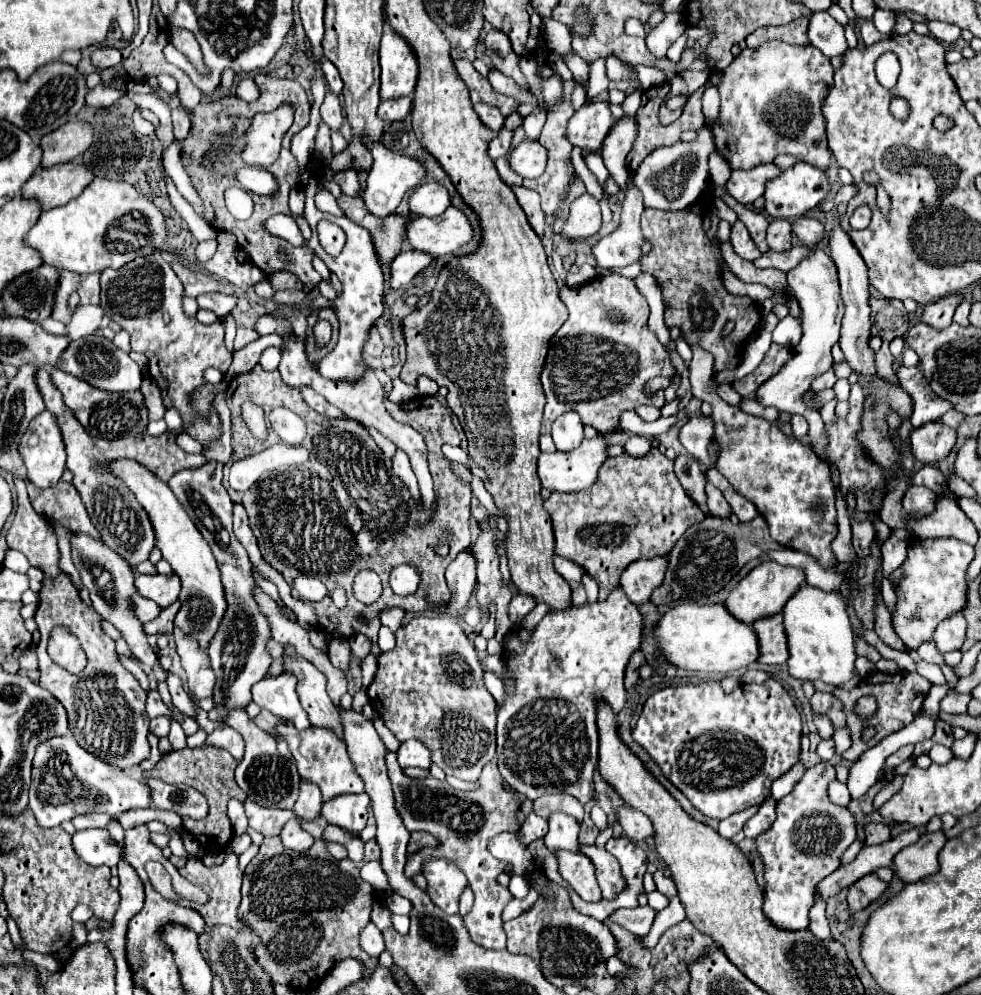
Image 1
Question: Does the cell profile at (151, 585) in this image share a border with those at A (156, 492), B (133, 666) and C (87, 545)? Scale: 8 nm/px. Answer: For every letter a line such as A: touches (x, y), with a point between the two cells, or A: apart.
A: touches (180, 584)
B: apart
C: touches (134, 583)

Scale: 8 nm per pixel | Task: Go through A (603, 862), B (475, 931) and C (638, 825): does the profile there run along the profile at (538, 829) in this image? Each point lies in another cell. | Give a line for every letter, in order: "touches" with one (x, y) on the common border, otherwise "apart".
A: apart
B: touches (523, 821)
C: apart

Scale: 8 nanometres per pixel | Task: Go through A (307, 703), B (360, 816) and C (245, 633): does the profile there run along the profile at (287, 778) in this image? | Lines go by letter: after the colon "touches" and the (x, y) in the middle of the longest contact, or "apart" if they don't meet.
A: apart
B: apart
C: touches (230, 711)

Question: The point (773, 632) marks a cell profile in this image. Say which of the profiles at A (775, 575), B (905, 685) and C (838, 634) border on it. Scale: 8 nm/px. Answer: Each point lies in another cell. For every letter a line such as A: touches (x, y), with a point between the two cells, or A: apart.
A: touches (766, 616)
B: apart
C: touches (786, 637)

